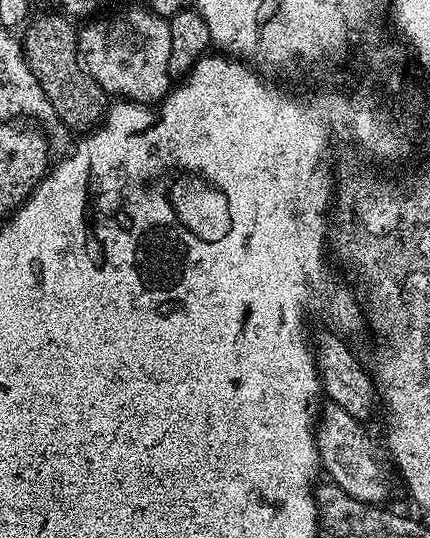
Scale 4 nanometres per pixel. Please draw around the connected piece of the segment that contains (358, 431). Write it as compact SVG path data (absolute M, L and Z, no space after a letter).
M326 400L319 409L319 420L315 425L317 450L324 476L332 484L339 486L351 499L359 499L365 505L381 507L386 504L393 481L389 478L390 466L381 462L371 438L365 434L366 426L357 421L343 407Z

